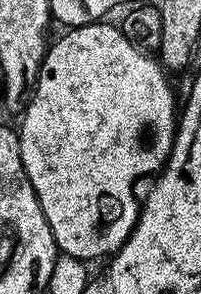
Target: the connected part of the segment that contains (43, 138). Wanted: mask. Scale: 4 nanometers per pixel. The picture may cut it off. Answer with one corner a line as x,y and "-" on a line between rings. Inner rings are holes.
93,20
90,23
90,26
77,26
74,30
67,31
54,46
52,43
46,49
41,70
37,73
37,84
31,91
29,105
26,106
25,113
20,119
22,122
21,126
19,125
19,137
23,168
31,180
31,188
35,188
35,196
43,208
43,216
47,216
47,224
55,236
58,251
82,260
90,260
89,258
105,260
117,253
117,249
129,239
137,223
139,194
133,191
133,185
144,174
156,175
169,159
169,154
173,150
173,137
177,134
179,102
173,99
173,86
169,83
170,75
152,53
133,46
131,40
127,40
120,25
113,23
112,26
109,20

